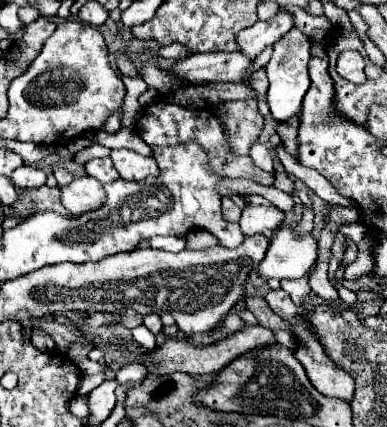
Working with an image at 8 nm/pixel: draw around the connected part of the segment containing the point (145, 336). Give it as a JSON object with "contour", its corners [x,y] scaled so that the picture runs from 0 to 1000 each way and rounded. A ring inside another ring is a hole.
{"contour":[[[375,761],[344,770],[344,775],[339,775],[339,789],[344,789],[359,808],[370,808],[370,813],[380,813],[380,817],[395,817],[395,813],[406,808],[406,789],[401,789]]]}

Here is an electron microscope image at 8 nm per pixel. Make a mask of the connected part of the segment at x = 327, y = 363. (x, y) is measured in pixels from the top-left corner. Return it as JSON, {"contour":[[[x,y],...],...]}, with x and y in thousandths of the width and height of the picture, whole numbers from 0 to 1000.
{"contour":[[[767,756],[757,785],[773,799],[773,817],[762,822],[762,836],[788,859],[793,883],[804,888],[809,906],[850,930],[881,930],[891,939],[907,939],[912,930],[912,883],[902,883],[886,864],[876,864],[835,822],[835,813],[804,789],[804,775],[783,770],[778,756]]]}

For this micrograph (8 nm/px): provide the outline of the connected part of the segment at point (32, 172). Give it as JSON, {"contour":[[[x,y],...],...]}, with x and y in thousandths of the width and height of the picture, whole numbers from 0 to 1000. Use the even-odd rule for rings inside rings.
{"contour":[[[59,386],[59,391],[49,391],[49,396],[34,400],[28,424],[34,424],[39,443],[85,443],[85,438],[116,433],[116,424],[121,424],[121,405],[106,400],[106,396],[96,396],[96,391]]]}

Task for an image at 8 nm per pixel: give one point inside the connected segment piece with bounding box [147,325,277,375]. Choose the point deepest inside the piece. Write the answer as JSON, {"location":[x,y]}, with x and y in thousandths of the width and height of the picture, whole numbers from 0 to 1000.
{"location":[450,831]}

